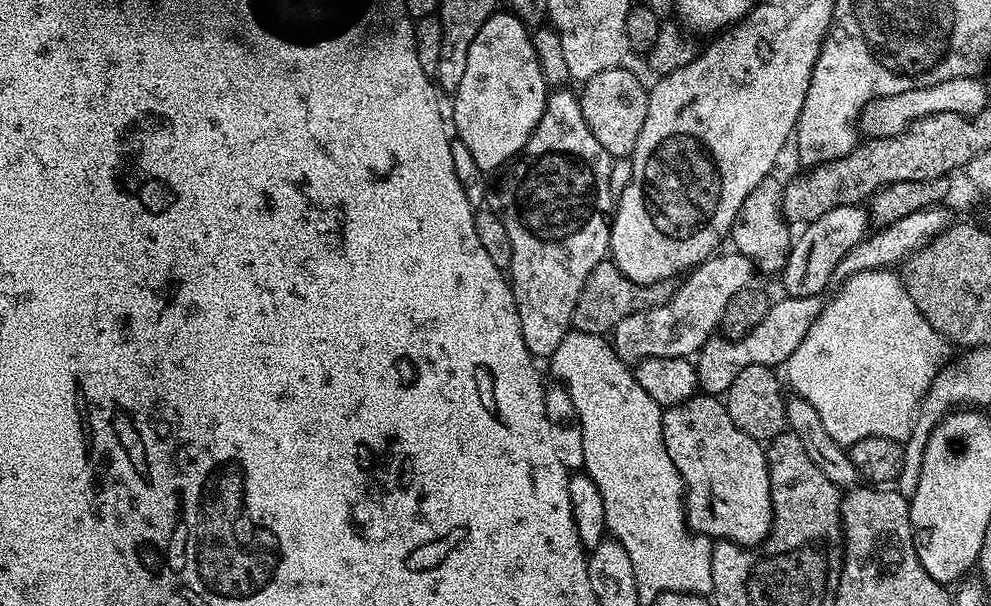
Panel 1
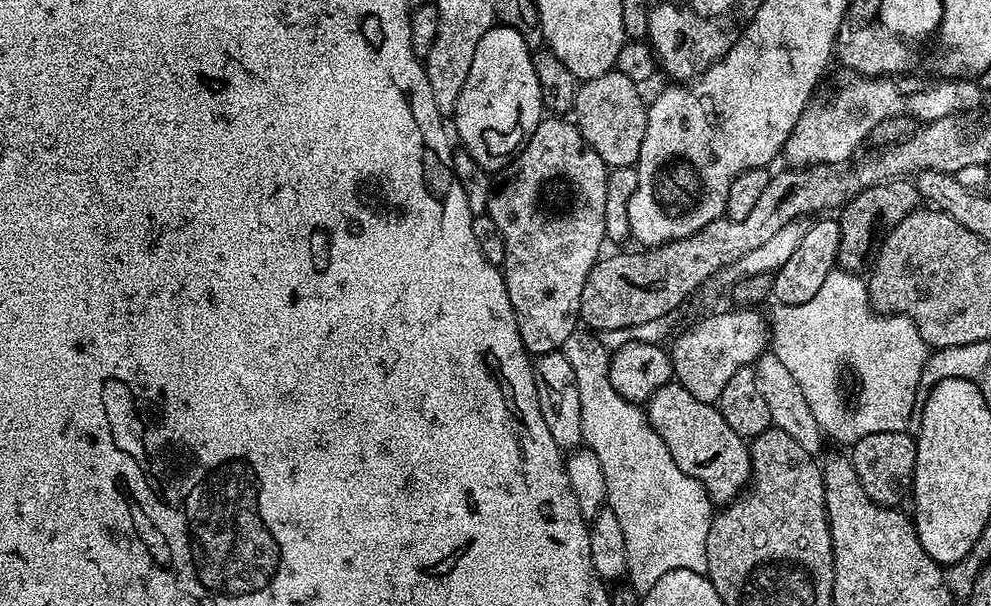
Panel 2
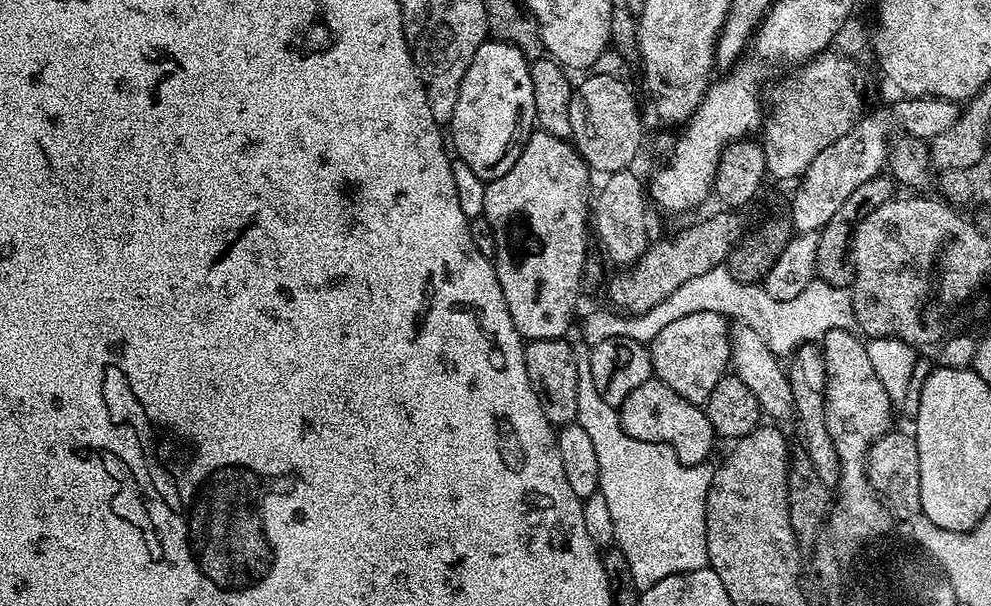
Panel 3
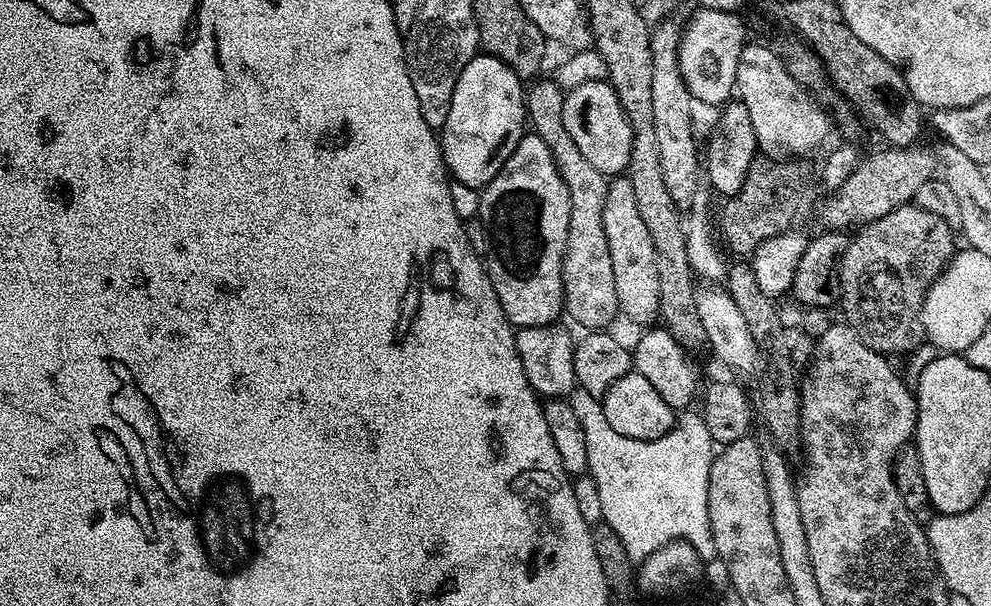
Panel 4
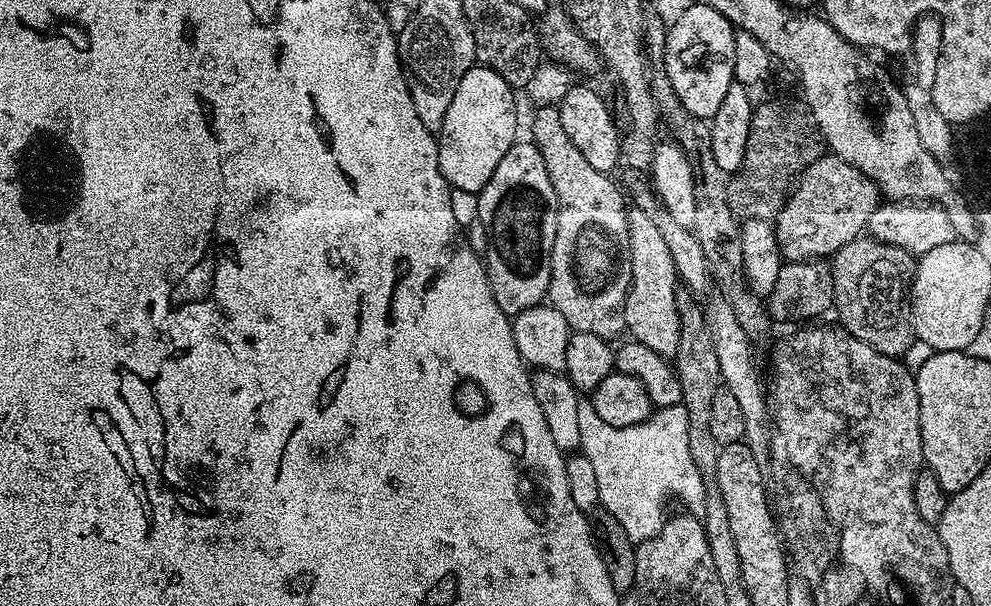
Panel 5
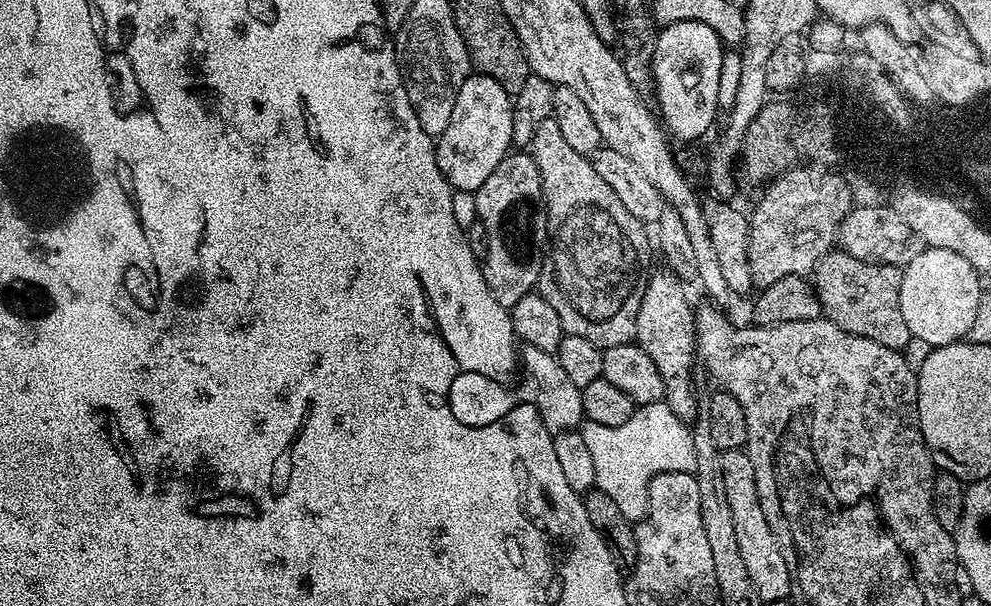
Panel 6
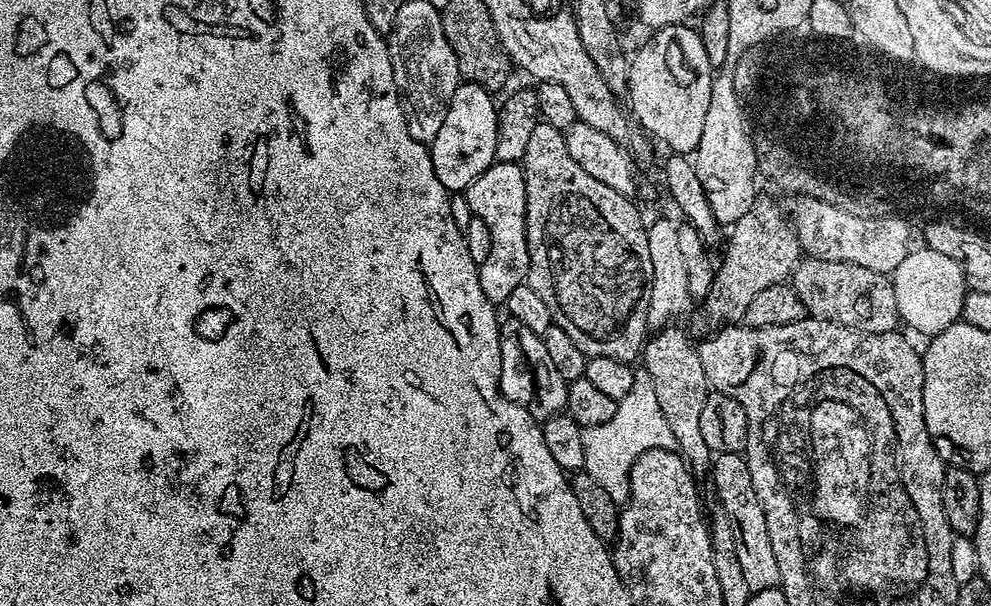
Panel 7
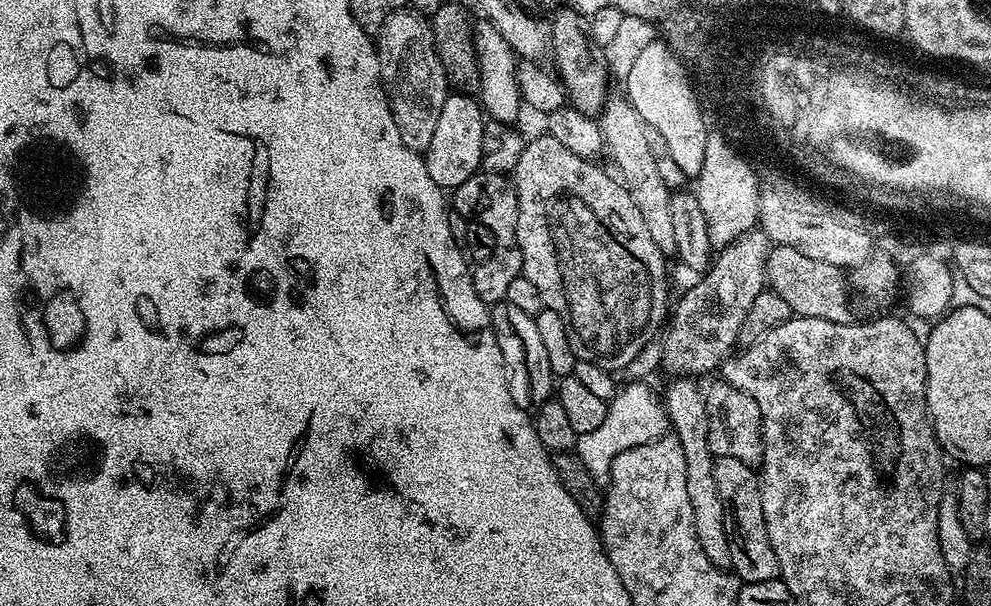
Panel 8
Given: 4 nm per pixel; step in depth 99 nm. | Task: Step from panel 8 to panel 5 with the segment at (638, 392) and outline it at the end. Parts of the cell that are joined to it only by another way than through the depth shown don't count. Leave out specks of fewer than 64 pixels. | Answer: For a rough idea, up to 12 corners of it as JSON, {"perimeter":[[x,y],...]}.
{"perimeter":[[684,405],[610,426],[578,406],[600,508],[654,538],[668,495],[696,514],[704,479]]}

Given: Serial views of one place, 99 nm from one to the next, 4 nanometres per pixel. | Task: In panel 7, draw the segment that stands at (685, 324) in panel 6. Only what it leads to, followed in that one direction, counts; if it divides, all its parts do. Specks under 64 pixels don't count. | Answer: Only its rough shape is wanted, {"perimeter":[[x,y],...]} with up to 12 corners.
{"perimeter":[[663,328],[642,367],[693,473],[714,459],[702,439],[710,391],[697,345]]}

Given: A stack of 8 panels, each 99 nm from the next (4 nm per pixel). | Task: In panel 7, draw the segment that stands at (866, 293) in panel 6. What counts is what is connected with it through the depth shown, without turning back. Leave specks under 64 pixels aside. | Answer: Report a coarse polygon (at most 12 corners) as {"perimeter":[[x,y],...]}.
{"perimeter":[[804,258],[805,313],[870,334],[901,323],[891,279]]}

